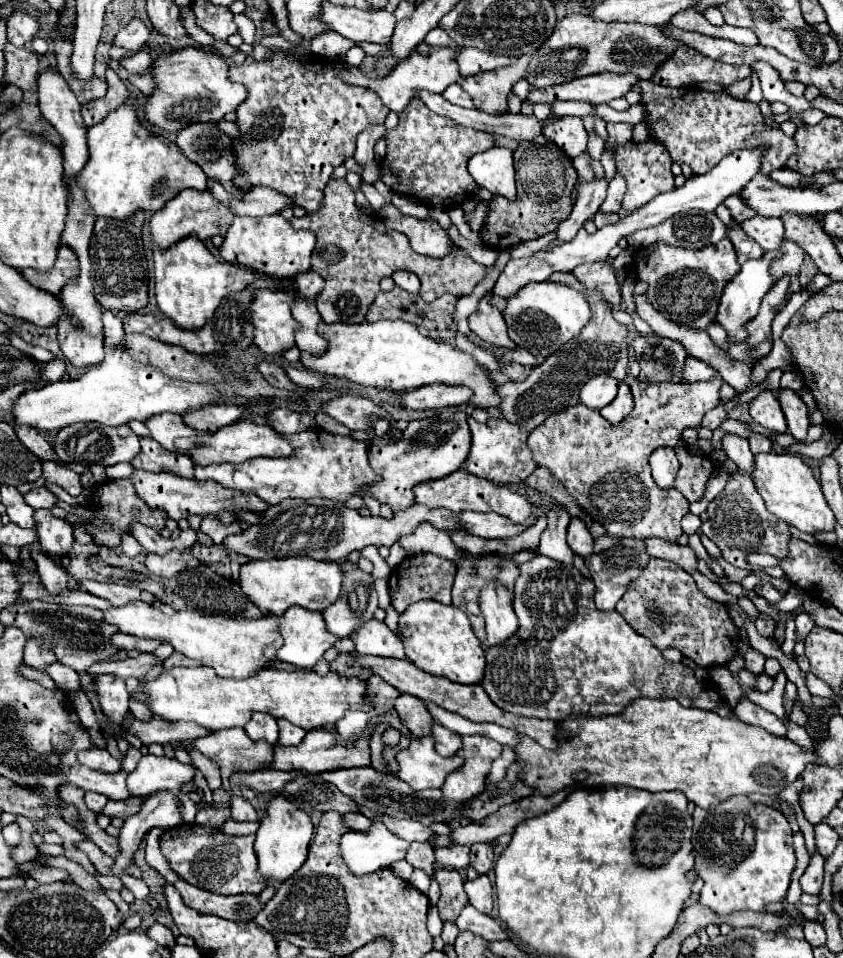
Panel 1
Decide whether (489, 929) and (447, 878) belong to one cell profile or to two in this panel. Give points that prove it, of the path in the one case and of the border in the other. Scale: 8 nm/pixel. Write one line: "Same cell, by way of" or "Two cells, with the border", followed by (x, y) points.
Two cells, with the border (455, 921), (458, 918), (458, 915), (460, 915), (460, 913), (462, 912), (462, 909), (464, 909), (464, 907), (466, 907), (466, 905), (469, 904)

